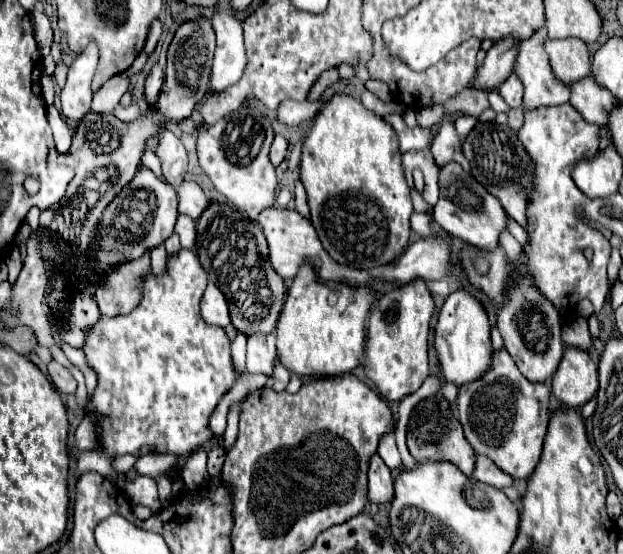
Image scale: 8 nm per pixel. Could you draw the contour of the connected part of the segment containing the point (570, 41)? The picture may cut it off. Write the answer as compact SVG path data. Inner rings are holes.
M548 38L544 48L550 58L552 74L562 84L572 86L590 74L588 50L580 38L564 38L564 40Z

